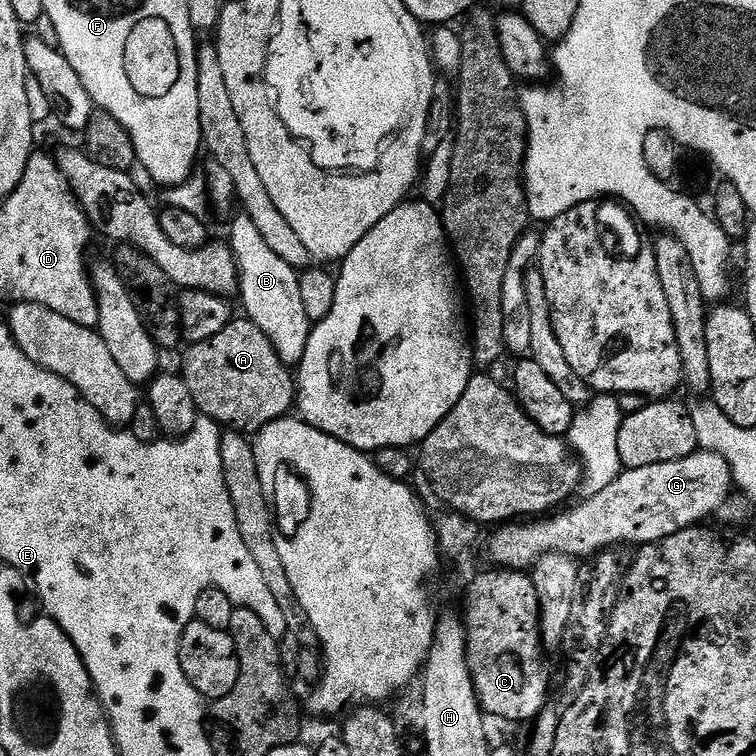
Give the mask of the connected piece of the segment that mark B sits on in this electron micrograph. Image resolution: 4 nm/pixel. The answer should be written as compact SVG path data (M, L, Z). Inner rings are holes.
M240 214L233 222L230 247L238 271L238 294L244 298L247 319L258 326L266 338L270 338L274 350L285 364L299 365L307 352L308 339L314 327L314 321L306 314L306 306L302 302L300 272L292 268L290 262L282 262L282 258L270 250L266 238L262 238L258 226L247 214Z

